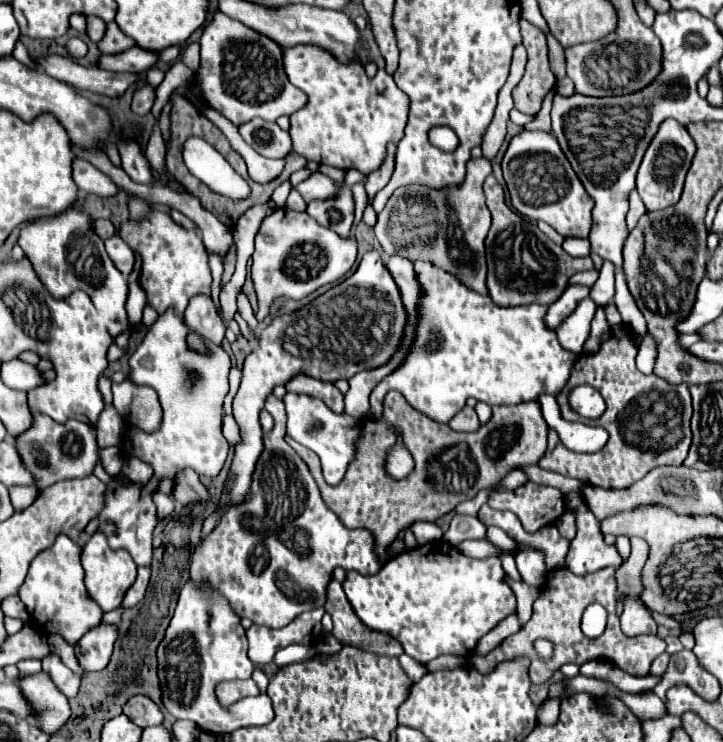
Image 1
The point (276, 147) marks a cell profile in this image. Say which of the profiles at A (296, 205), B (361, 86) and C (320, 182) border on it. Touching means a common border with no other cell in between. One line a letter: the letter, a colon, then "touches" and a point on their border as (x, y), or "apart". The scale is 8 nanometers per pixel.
A: apart
B: touches (291, 140)
C: apart

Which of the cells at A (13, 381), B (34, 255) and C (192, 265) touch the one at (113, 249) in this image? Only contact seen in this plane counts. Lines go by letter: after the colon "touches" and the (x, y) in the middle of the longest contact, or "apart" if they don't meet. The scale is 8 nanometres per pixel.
A: apart
B: touches (113, 260)
C: touches (126, 241)

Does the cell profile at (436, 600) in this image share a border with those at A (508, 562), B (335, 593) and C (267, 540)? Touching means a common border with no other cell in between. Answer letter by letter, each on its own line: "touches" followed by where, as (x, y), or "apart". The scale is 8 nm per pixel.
A: touches (502, 566)
B: touches (368, 625)
C: touches (367, 574)

